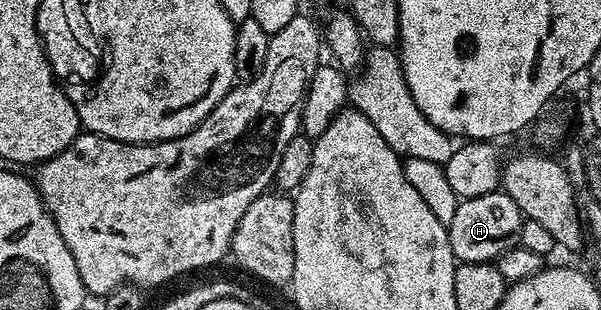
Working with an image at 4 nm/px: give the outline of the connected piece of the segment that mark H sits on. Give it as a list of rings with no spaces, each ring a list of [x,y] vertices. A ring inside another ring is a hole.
[[[502,190],[481,194],[481,198],[460,200],[453,220],[447,226],[449,242],[456,261],[464,264],[490,264],[498,261],[504,252],[519,244],[519,231],[524,219],[523,211],[519,209],[517,202],[513,202],[513,198],[509,198]]]

